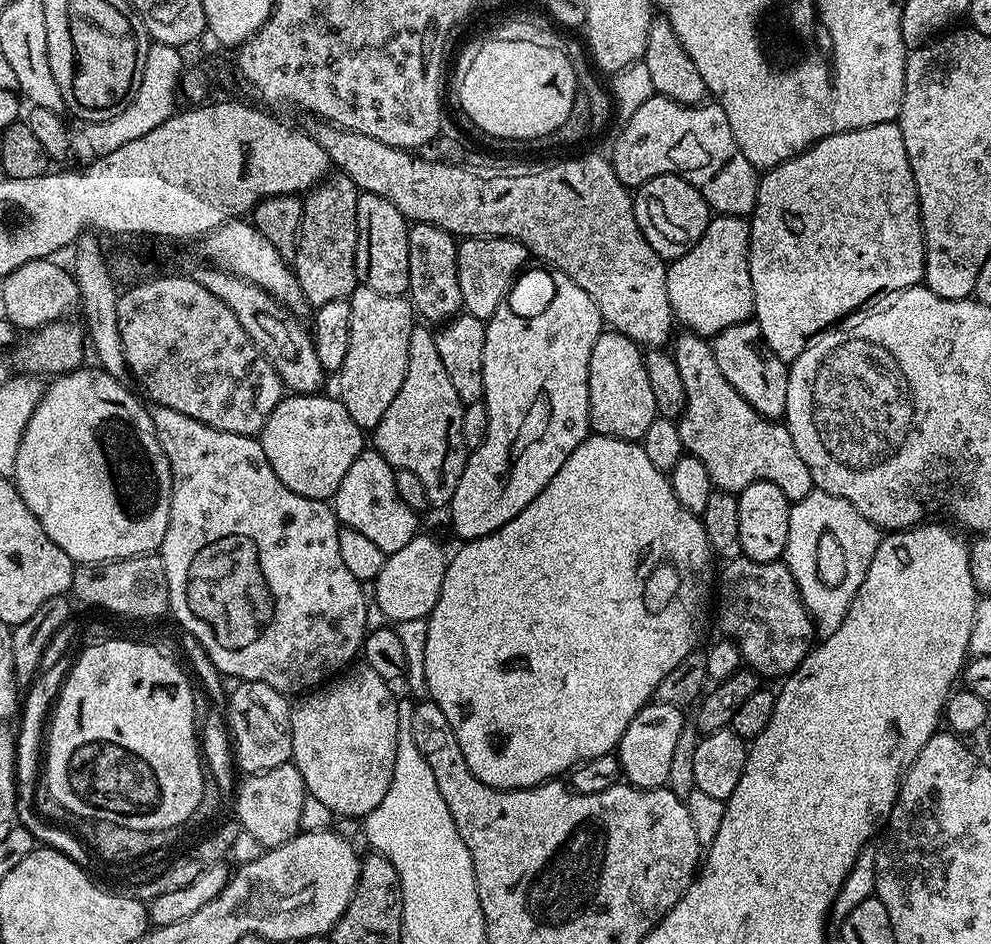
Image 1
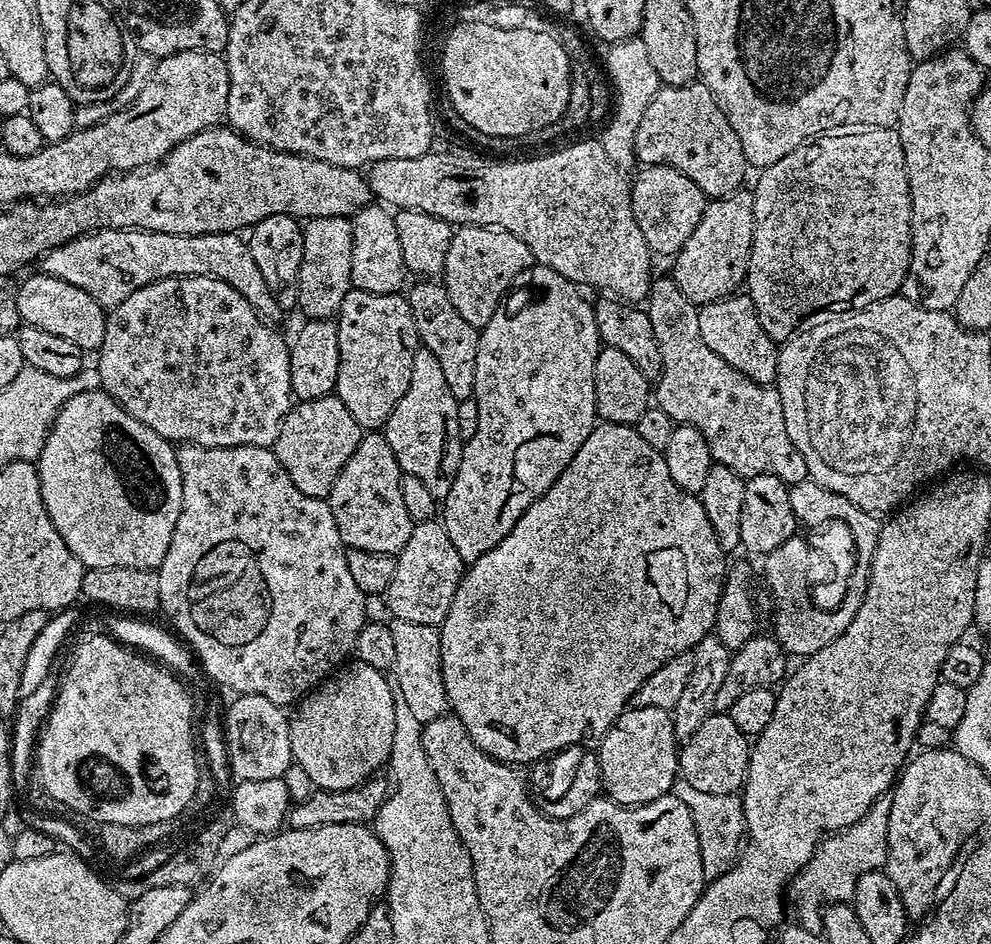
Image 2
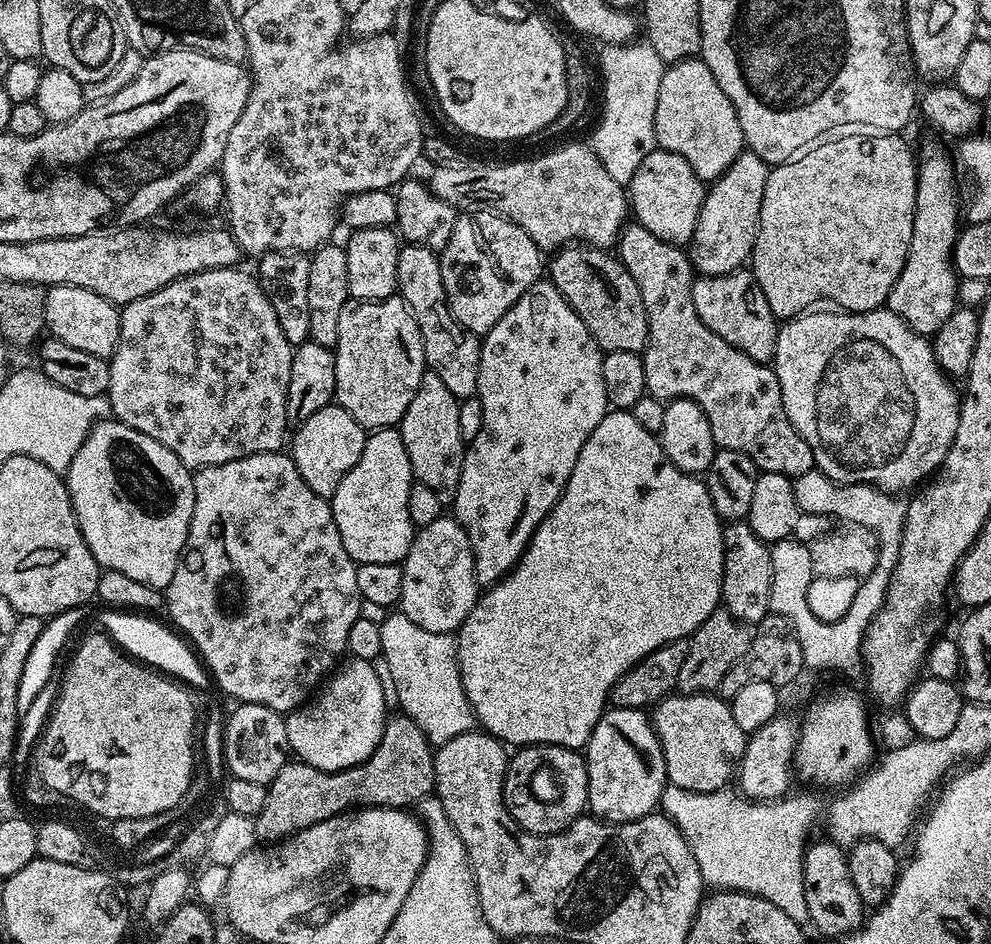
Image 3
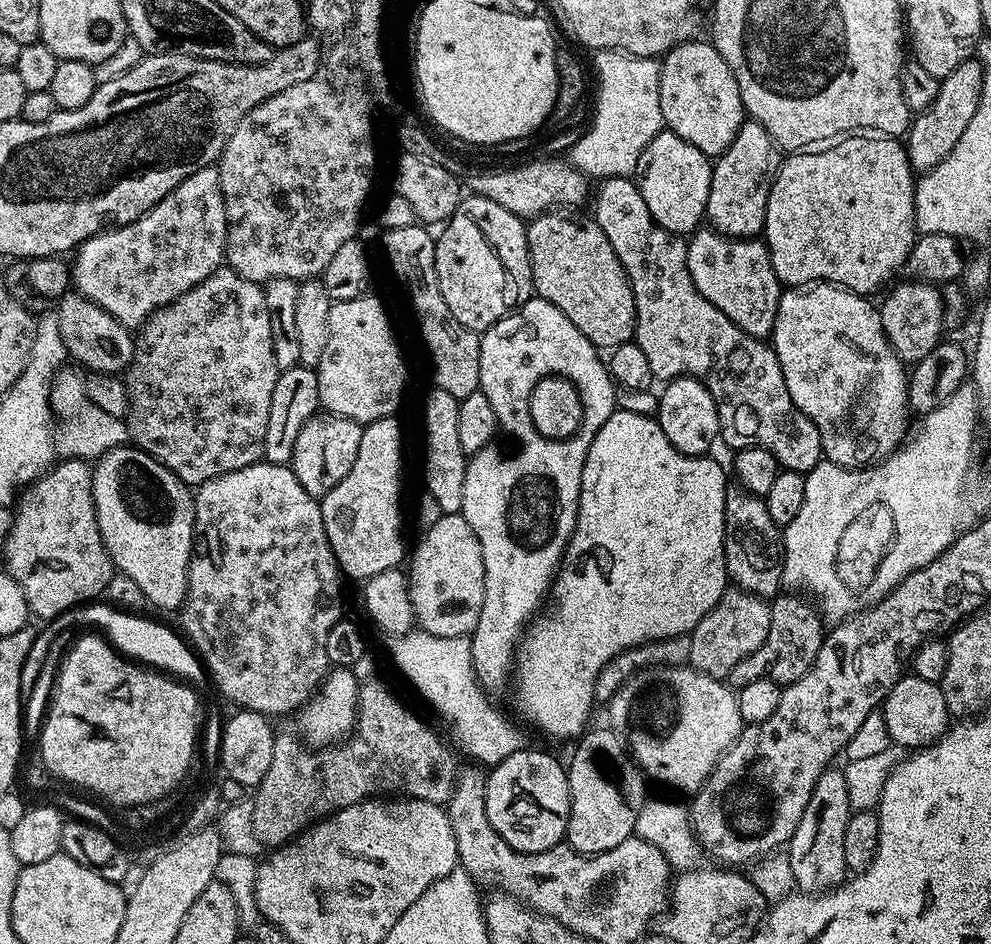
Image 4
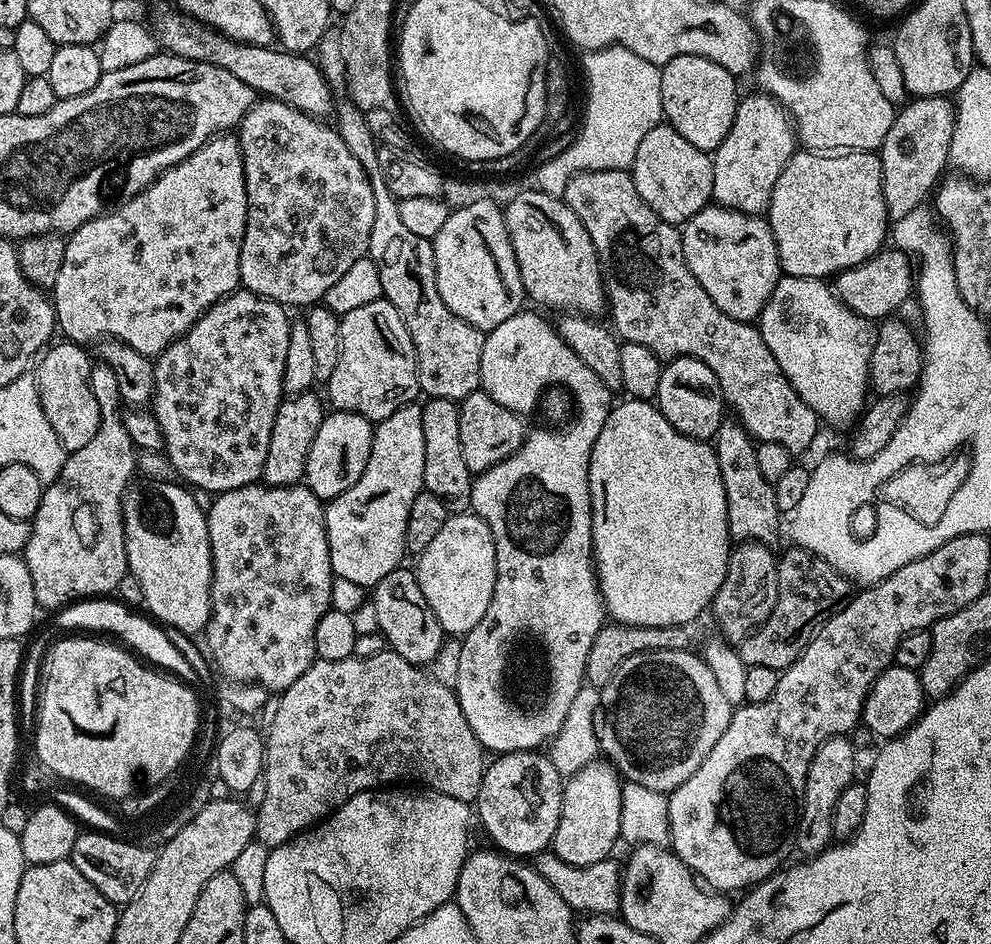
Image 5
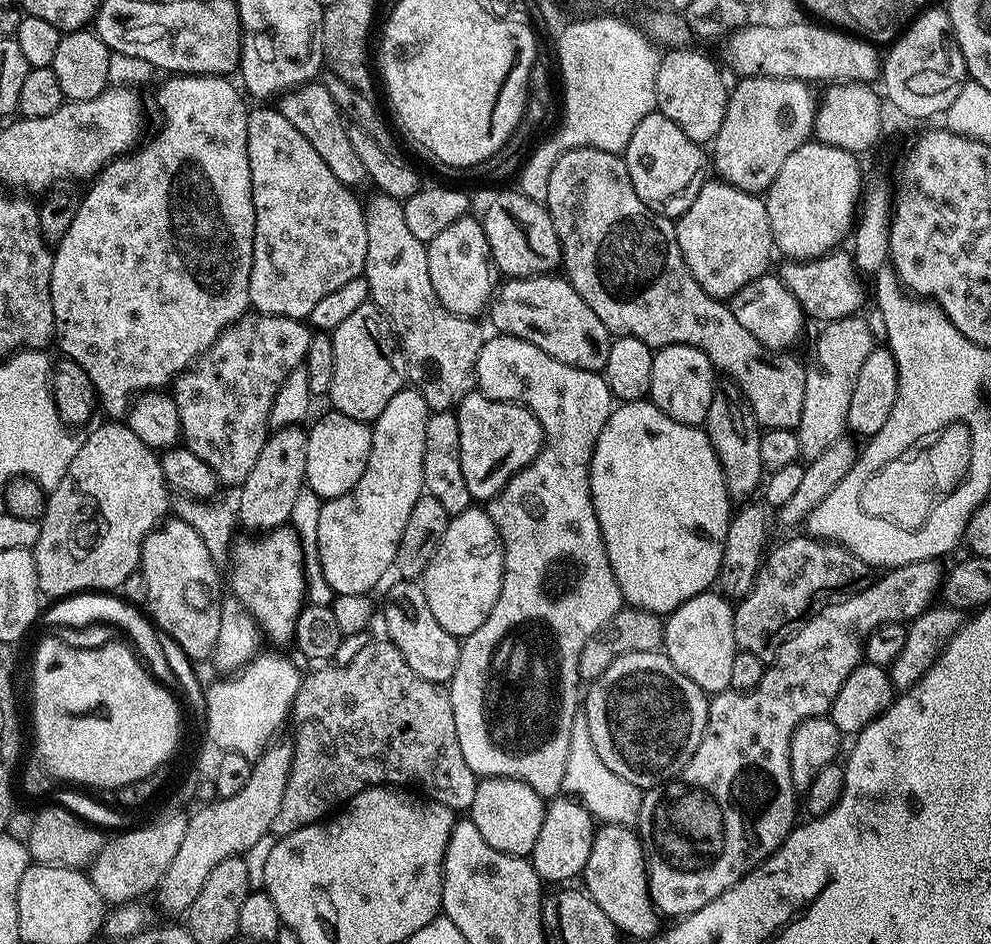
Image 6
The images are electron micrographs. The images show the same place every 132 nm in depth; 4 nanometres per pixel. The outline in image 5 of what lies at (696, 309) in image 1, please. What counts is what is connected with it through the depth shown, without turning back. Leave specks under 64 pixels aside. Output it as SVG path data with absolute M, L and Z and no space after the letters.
M755 94L736 105L730 134L712 156L712 200L719 207L749 214L767 213L774 186L798 148L793 121L779 100L767 94Z

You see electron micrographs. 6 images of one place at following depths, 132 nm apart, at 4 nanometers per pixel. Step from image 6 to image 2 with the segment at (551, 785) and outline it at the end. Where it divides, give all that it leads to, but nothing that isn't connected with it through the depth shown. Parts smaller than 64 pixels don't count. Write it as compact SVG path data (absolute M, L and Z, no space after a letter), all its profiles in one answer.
M536 264L527 273L526 279L519 286L513 287L504 297L501 305L486 322L486 326L479 329L480 341L478 342L478 362L474 362L474 390L472 395L478 402L478 430L474 430L474 438L463 441L464 449L460 455L460 465L456 471L454 482L450 486L450 494L442 502L442 523L446 534L450 534L450 542L454 542L454 550L463 558L465 565L473 564L486 550L494 550L510 530L514 530L514 522L526 514L526 510L554 486L554 482L566 470L570 458L578 454L582 442L592 432L598 423L596 414L596 391L594 390L594 366L598 362L598 354L602 347L598 326L596 325L596 309L591 303L584 301L584 296L579 287L567 280L562 274L550 270L544 264Z

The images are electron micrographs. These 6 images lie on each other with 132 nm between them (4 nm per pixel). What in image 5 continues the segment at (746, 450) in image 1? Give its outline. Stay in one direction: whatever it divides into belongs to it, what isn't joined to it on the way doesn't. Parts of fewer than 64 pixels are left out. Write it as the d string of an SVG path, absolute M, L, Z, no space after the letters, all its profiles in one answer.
M594 170L593 172L579 172L577 176L572 176L570 178L570 182L566 186L564 190L564 194L562 197L564 203L569 204L571 208L574 210L574 214L578 216L580 221L582 222L582 226L586 226L586 230L590 234L590 238L594 242L594 246L596 247L596 253L598 254L598 258L600 259L600 270L604 273L604 290L606 293L606 304L610 309L610 316L612 312L612 324L611 327L614 329L615 335L619 337L621 341L627 342L629 344L641 344L642 346L646 346L651 350L654 355L660 357L661 361L667 362L670 360L675 360L678 356L693 356L695 360L700 360L706 366L710 366L710 370L714 370L714 374L718 378L718 382L720 383L720 389L722 390L722 394L724 395L724 399L726 401L727 407L729 409L732 408L736 413L734 413L735 419L741 426L744 427L746 431L748 431L748 435L752 437L753 440L757 442L778 442L778 446L786 446L786 450L793 454L799 454L799 452L804 452L808 447L811 446L812 443L816 440L816 424L818 425L818 417L814 410L810 410L810 406L806 406L806 402L802 402L802 398L800 395L794 390L794 386L791 382L784 377L784 371L782 370L782 366L778 366L778 362L774 358L774 354L770 354L770 346L766 346L766 342L762 338L762 334L760 333L759 327L755 323L745 322L742 320L735 320L734 318L730 318L725 314L722 310L718 310L718 306L714 306L714 302L710 298L710 294L706 294L706 290L702 290L702 286L698 282L698 278L694 278L694 274L690 274L690 266L686 266L686 258L684 257L684 251L682 250L682 238L680 237L681 229L677 227L675 224L668 224L665 220L662 219L655 212L655 210L647 204L642 197L638 194L638 190L634 186L634 182L632 181L631 171L628 170Z

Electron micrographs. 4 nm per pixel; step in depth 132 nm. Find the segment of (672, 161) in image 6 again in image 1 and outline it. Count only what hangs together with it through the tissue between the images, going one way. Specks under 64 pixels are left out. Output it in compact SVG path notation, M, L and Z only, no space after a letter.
M675 174L655 176L641 184L634 192L634 207L646 242L668 262L677 260L699 242L710 219L709 206L699 190Z

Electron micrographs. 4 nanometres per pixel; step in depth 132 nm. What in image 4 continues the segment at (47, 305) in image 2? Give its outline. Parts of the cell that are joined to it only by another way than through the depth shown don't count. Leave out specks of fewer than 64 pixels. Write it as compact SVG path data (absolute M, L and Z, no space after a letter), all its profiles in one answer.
M65 294L55 305L56 328L60 331L60 340L64 348L77 360L77 365L85 364L92 372L111 372L120 374L132 363L134 336L122 326L102 306L87 300L79 294Z

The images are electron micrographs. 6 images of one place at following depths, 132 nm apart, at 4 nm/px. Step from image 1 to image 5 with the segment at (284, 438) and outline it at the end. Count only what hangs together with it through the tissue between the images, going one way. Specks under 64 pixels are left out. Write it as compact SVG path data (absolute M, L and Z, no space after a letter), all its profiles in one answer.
M329 411L318 426L318 434L314 434L314 442L310 442L310 450L304 467L304 480L315 496L323 492L332 492L341 496L358 478L362 478L362 470L366 470L366 462L370 458L370 446L374 431L373 421L353 412Z

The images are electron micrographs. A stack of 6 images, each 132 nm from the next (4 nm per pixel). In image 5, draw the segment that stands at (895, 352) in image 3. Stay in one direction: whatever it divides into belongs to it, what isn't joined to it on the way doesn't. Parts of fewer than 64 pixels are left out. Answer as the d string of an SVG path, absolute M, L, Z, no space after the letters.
M781 275L780 280L776 283L776 289L772 292L772 297L766 302L766 306L761 310L758 317L758 327L762 338L766 342L766 346L770 346L770 354L774 354L774 358L778 362L778 366L782 366L784 377L786 377L794 386L794 390L802 398L802 402L806 402L806 406L810 406L810 410L816 412L817 417L821 421L824 420L832 428L848 428L859 421L865 407L866 401L870 396L870 381L868 371L870 370L870 362L872 361L872 348L876 344L878 328L873 321L867 320L864 316L859 316L858 313L852 312L845 304L840 301L840 297L836 295L831 287L828 288L823 279L809 278L806 276L785 276Z

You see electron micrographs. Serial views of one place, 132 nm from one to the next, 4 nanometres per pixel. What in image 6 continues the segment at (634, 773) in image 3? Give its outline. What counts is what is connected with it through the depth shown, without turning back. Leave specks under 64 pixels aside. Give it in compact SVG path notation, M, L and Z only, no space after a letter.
M564 794L557 795L547 805L542 830L532 847L530 859L536 873L545 882L551 880L572 880L581 875L590 858L592 843L596 837L597 821L576 800L567 800Z

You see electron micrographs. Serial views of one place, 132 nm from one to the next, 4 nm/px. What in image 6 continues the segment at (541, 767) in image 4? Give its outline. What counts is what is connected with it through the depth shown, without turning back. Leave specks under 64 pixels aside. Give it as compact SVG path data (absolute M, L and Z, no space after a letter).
M490 776L481 779L476 786L470 819L478 834L494 850L511 856L527 857L536 844L542 830L546 800L531 787L527 779L515 776Z

